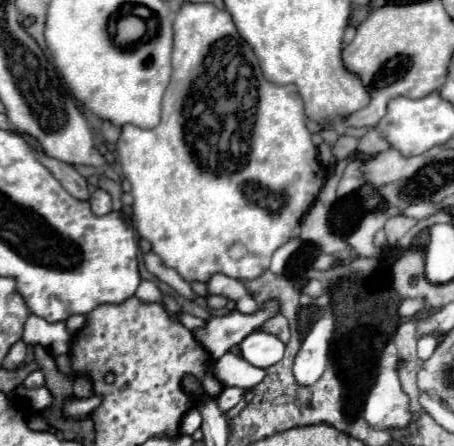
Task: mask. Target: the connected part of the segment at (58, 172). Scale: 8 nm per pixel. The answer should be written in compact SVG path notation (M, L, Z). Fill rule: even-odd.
M45 156L45 166L63 184L63 188L71 196L75 196L77 200L87 200L89 198L89 194L87 194L87 182L85 182L85 178L73 166L69 166L69 164L61 162L61 160L49 158L49 156Z

